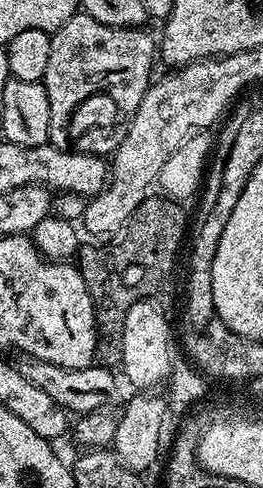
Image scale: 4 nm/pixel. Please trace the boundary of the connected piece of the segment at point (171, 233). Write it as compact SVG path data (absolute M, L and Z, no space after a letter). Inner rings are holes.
M161 193L150 194L135 209L123 234L108 245L82 246L79 270L87 285L97 318L97 344L93 363L99 367L117 369L123 357L123 333L127 309L141 299L149 299L173 275L181 242L185 239L185 211L180 202Z

